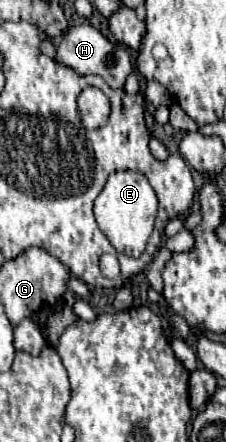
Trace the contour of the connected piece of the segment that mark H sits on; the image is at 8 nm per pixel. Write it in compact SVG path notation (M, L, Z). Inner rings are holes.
M84 22L80 26L72 26L64 36L62 42L56 48L56 62L62 66L72 68L78 76L88 76L88 74L96 74L100 78L104 78L104 82L118 90L124 88L124 82L128 78L128 74L132 72L132 62L130 56L126 52L124 46L118 44L110 44L100 30L96 30L90 22Z

